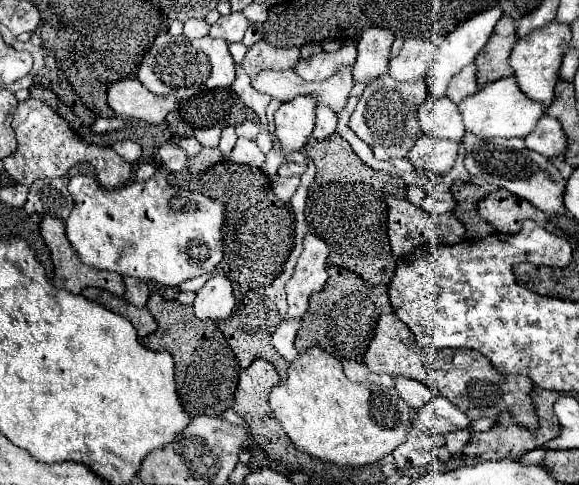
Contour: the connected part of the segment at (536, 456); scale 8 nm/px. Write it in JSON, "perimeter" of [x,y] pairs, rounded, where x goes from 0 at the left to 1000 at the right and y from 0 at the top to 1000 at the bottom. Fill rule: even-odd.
{"perimeter":[[[936,918],[934,922],[927,922],[926,926],[910,932],[905,940],[900,942],[900,951],[903,955],[934,955],[943,938],[945,918]]]}

